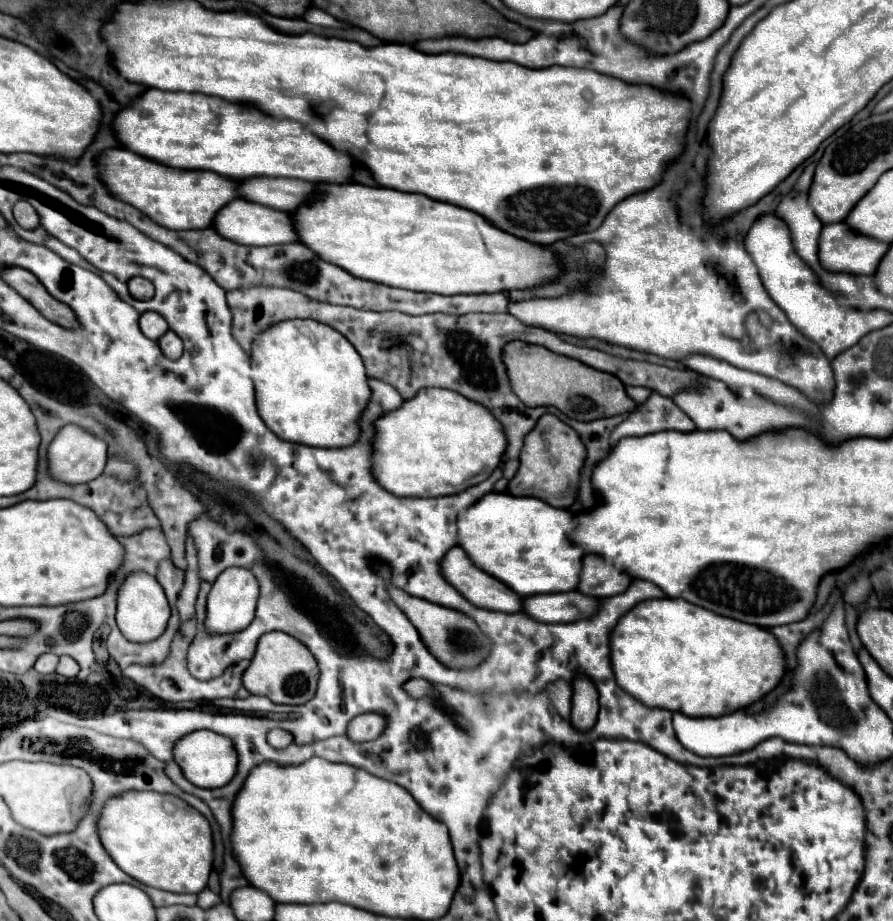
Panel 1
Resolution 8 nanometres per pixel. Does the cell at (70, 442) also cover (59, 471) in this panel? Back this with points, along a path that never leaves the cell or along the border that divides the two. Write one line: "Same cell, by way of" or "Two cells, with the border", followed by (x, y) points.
Same cell, by way of (57, 457)

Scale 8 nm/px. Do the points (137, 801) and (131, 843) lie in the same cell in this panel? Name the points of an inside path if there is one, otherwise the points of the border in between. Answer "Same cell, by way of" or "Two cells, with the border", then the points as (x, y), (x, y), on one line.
Same cell, by way of (131, 822)

